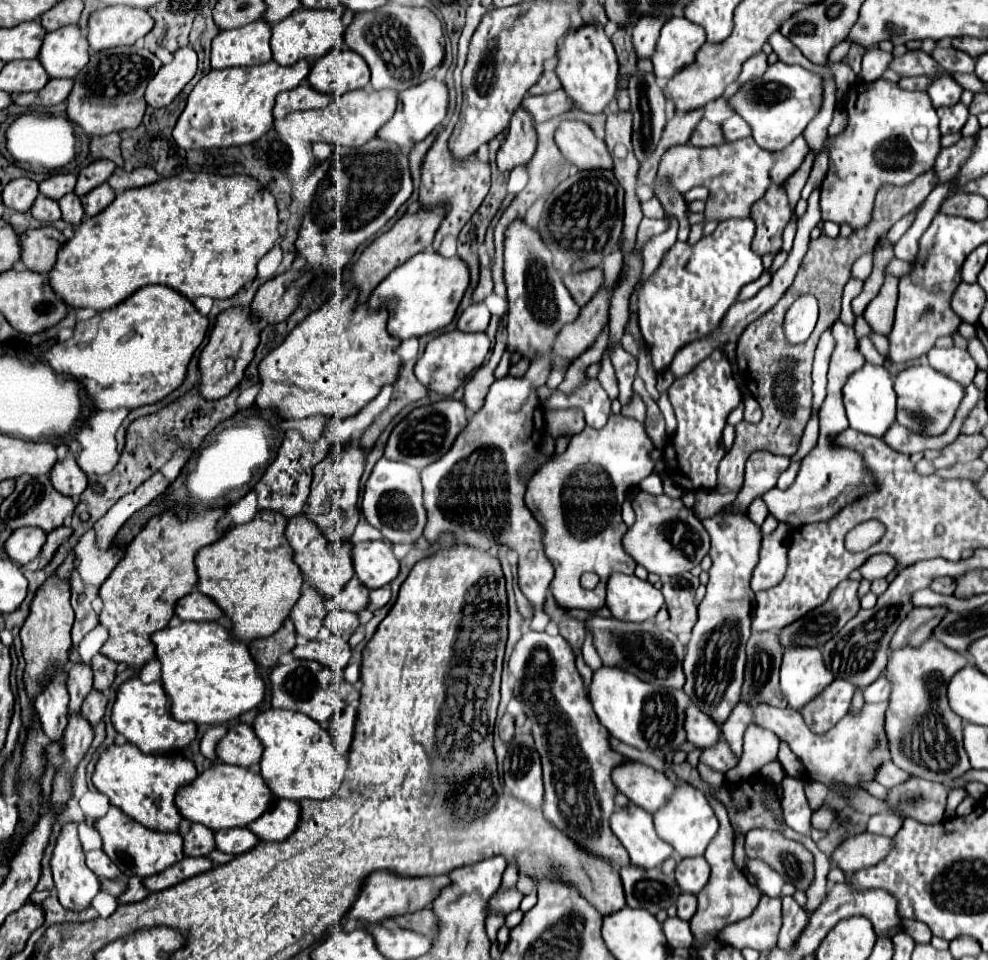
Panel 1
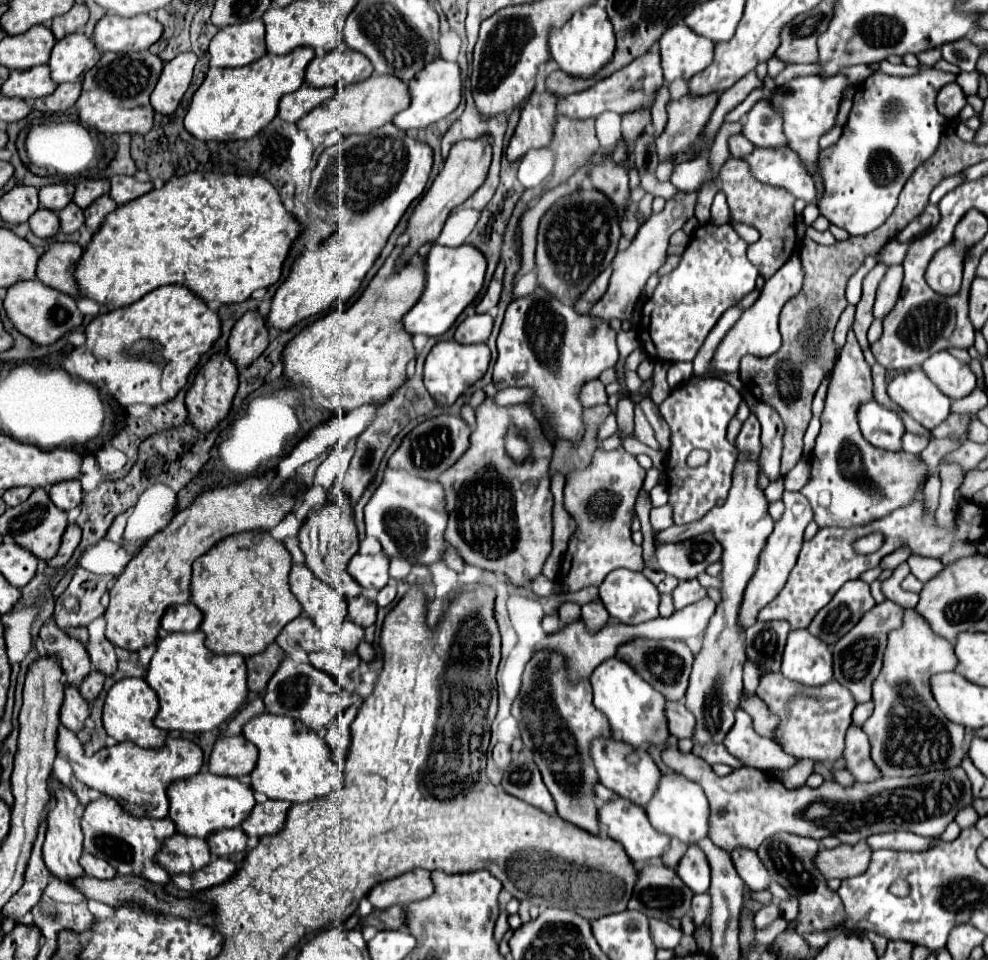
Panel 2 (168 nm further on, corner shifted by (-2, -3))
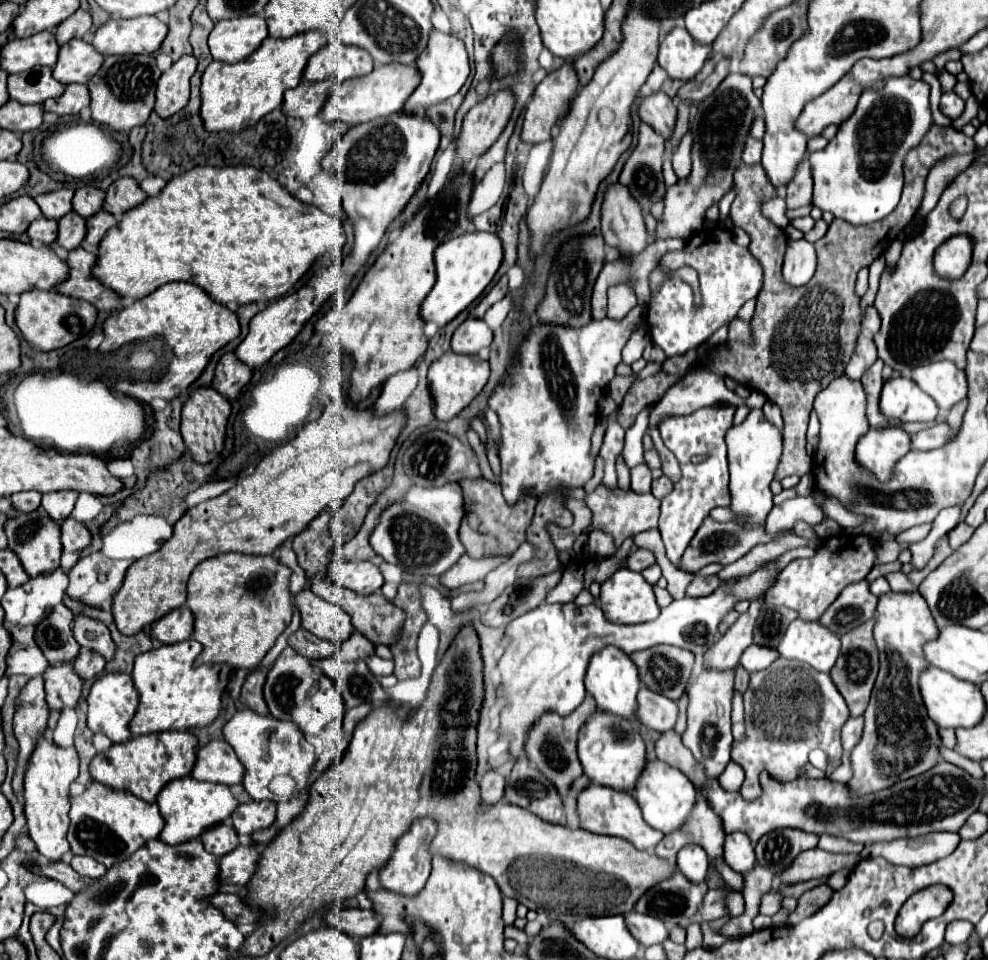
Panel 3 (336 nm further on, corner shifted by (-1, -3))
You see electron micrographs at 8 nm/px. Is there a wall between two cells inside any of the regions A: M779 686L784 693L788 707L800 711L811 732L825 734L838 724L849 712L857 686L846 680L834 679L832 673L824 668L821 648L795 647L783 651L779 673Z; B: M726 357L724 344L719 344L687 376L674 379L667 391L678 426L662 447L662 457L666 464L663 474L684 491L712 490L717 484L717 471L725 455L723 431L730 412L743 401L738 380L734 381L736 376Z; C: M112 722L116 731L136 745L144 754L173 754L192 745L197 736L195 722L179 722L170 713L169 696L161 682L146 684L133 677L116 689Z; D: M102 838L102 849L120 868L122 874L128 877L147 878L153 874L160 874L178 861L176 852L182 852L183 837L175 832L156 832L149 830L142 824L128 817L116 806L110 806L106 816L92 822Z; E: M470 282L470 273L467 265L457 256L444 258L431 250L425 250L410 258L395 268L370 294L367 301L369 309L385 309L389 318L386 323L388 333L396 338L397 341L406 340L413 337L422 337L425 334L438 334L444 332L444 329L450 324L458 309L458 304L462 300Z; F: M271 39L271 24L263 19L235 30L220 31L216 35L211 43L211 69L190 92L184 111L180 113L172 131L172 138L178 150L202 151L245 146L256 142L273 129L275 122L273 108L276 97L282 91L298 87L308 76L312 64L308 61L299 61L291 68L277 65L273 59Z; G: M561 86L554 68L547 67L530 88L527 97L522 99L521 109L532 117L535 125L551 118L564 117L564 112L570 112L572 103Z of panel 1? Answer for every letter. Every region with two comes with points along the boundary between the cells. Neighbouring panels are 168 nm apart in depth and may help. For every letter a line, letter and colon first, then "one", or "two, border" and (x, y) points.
A: two, border (835, 679), (822, 693), (804, 708), (798, 710)
B: one
C: one
D: one
E: one
F: two, border (272, 60), (249, 66), (211, 69)
G: two, border (560, 89), (543, 94), (528, 94)

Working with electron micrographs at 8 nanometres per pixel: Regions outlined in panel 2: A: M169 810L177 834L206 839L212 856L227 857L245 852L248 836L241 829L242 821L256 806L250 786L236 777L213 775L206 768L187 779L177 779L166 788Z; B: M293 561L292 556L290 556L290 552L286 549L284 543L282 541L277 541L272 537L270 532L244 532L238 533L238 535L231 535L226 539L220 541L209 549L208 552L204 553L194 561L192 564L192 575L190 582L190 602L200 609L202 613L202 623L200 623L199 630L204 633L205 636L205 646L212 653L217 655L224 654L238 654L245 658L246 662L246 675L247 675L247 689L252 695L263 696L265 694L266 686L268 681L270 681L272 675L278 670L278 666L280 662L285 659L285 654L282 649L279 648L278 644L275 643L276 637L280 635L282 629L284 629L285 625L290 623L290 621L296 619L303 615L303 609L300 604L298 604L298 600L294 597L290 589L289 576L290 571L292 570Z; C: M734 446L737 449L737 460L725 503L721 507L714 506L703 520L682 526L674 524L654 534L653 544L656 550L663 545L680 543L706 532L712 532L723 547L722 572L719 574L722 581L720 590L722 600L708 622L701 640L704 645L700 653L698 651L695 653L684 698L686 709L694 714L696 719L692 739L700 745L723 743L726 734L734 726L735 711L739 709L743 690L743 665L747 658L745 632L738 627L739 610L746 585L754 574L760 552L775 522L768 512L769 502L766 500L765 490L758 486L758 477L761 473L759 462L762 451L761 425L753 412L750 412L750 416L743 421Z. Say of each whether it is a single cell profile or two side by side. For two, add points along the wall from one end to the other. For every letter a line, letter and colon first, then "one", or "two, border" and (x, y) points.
A: two, border (240, 827), (221, 828), (213, 832), (206, 839)
B: two, border (274, 642), (258, 654), (245, 658)
C: one

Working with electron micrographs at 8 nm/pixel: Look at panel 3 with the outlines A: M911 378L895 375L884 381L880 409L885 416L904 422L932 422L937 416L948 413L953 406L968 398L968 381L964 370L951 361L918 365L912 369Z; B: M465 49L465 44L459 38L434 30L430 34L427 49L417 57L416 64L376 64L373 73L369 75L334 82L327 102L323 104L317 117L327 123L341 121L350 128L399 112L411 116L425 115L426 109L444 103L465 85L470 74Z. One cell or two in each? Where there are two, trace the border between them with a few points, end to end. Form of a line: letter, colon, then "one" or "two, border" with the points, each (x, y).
A: two, border (912, 378), (936, 402), (937, 408), (941, 413)
B: two, border (416, 64), (419, 82), (406, 99), (401, 108), (402, 111)

